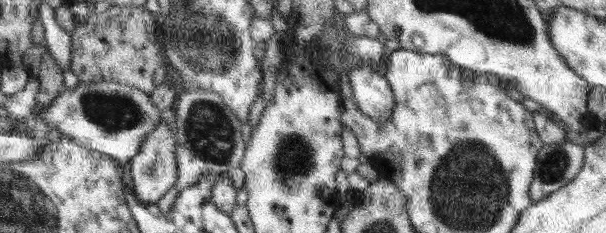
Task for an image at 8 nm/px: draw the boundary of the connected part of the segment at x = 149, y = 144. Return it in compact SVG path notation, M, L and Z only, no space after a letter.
M161 118L149 134L145 135L141 143L139 154L135 154L127 165L133 180L131 191L143 204L154 207L158 200L174 186L178 179L178 161L176 158L176 137L173 126L166 125Z

